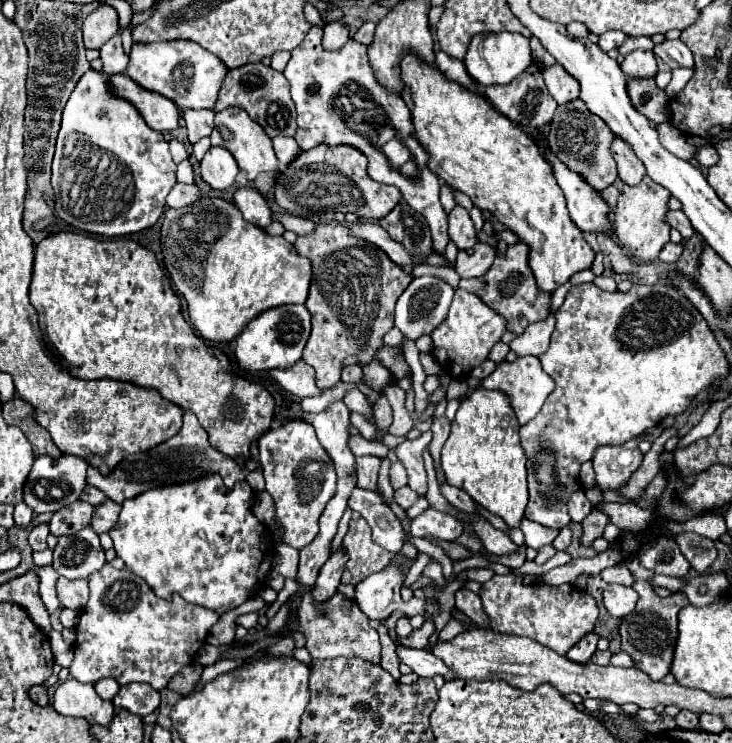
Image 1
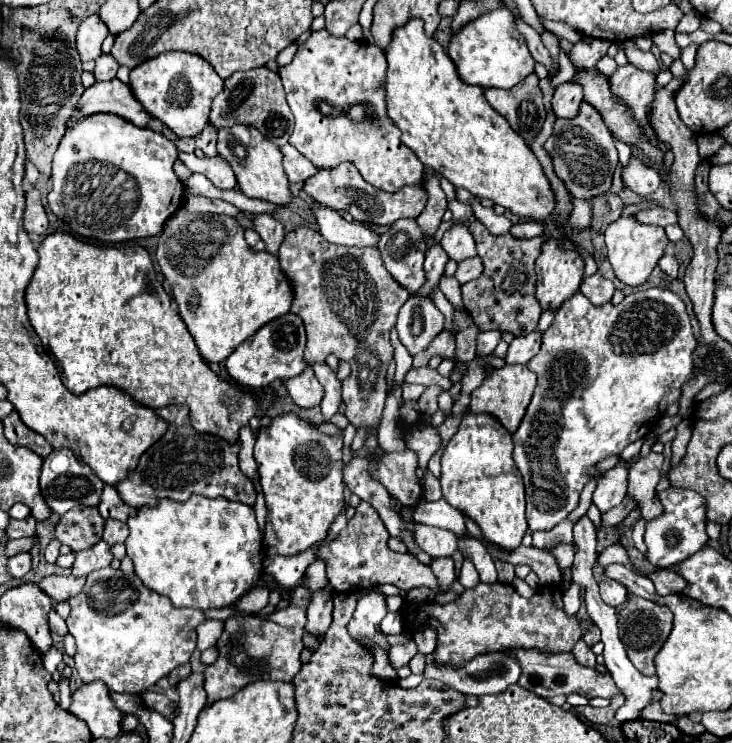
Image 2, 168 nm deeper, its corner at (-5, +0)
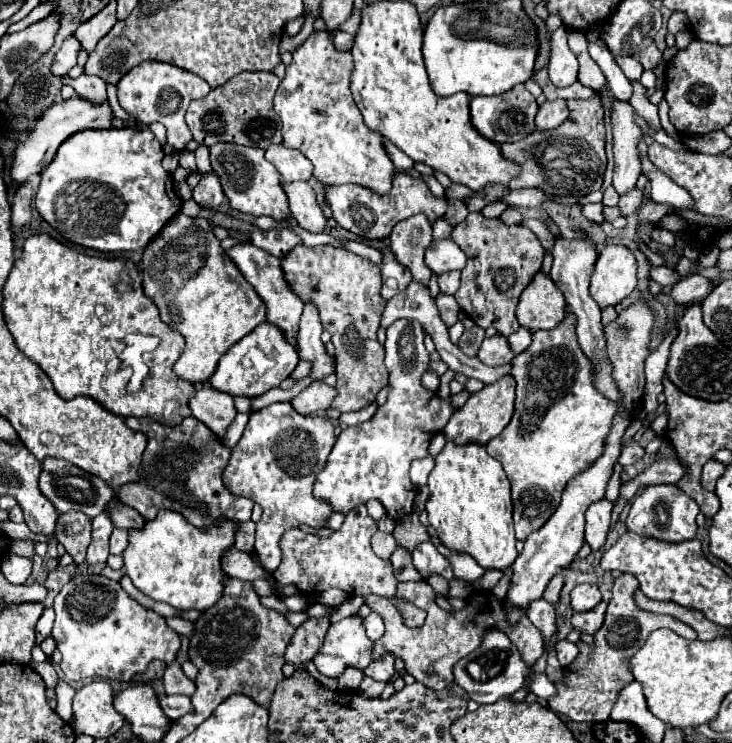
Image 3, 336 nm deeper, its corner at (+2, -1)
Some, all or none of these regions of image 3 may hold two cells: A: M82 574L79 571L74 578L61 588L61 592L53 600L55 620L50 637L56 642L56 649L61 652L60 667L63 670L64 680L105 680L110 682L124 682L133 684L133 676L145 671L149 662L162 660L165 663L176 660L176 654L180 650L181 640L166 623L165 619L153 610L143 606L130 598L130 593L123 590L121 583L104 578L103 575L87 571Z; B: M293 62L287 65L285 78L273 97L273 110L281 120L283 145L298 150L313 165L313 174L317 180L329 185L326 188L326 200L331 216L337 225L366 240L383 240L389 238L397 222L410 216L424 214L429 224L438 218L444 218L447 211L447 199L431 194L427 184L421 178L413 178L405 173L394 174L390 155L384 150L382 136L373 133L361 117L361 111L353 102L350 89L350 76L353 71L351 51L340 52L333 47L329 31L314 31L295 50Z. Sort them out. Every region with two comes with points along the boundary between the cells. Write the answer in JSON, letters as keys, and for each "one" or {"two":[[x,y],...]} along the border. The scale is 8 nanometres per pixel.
{"A":"one","B":{"two":[[395,174],[386,193],[375,192],[369,187],[357,183],[349,182],[329,185]]}}

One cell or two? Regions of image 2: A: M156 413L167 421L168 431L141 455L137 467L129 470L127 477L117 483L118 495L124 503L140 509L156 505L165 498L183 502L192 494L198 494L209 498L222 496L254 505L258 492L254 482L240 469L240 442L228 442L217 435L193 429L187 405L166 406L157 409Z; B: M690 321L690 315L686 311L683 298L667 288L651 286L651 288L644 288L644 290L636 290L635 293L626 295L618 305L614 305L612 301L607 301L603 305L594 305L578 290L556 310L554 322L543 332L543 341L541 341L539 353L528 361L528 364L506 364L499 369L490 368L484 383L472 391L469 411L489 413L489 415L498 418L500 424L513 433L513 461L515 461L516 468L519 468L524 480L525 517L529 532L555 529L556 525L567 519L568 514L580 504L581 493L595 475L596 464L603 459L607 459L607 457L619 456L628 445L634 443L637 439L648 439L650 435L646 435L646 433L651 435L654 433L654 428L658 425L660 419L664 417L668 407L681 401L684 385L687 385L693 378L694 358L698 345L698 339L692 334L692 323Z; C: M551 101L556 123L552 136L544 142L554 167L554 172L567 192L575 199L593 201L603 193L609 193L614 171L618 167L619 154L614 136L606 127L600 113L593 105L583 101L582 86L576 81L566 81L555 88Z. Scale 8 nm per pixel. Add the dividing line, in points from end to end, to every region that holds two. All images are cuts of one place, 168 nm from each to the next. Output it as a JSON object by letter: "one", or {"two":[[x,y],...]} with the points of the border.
{"A":"one","B":{"two":[[527,364],[536,375],[536,386],[528,401],[525,412],[513,433]]},"C":{"two":[[583,101],[579,105],[575,116],[557,118]]}}

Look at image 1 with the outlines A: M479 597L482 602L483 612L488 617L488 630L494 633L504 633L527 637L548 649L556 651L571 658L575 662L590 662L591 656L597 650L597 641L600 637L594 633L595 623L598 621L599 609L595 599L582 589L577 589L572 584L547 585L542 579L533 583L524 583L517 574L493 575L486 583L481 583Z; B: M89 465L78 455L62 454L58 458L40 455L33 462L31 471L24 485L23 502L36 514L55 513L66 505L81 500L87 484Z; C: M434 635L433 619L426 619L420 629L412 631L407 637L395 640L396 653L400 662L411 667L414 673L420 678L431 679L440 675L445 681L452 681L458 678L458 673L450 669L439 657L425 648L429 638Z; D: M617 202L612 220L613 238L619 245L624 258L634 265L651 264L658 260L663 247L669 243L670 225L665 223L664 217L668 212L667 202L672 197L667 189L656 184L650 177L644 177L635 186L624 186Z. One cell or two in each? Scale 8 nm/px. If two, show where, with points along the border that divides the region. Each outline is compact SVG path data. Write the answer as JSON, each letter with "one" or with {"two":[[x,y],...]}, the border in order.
{"A":{"two":[[592,632],[587,632],[566,654]]},"B":"one","C":{"two":[[397,639],[404,647],[422,648]]},"D":"one"}

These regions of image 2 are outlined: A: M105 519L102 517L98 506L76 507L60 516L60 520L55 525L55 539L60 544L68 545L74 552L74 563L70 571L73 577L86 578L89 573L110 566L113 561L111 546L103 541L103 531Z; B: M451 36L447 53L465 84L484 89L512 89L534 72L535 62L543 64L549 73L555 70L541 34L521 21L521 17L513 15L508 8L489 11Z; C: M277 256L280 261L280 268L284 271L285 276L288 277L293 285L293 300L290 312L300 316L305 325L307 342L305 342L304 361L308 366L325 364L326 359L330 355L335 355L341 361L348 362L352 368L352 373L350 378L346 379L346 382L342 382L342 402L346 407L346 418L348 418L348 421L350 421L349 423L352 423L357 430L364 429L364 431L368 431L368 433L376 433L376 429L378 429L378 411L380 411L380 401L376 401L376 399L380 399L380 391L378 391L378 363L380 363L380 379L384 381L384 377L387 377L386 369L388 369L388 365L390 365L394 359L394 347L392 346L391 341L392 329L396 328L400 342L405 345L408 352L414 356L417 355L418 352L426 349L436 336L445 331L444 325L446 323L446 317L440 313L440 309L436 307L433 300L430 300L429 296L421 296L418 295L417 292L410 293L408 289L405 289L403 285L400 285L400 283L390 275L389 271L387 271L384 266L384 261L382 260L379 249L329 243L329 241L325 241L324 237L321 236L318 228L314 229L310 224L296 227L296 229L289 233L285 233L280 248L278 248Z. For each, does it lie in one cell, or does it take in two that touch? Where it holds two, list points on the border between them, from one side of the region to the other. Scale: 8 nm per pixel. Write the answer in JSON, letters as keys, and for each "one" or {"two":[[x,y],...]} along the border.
{"A":{"two":[[102,539],[100,538],[90,547],[74,552]]},"B":{"two":[[514,15],[514,26],[524,37],[527,49],[535,61]]},"C":{"two":[[411,293],[399,308],[394,323],[395,327]]}}

